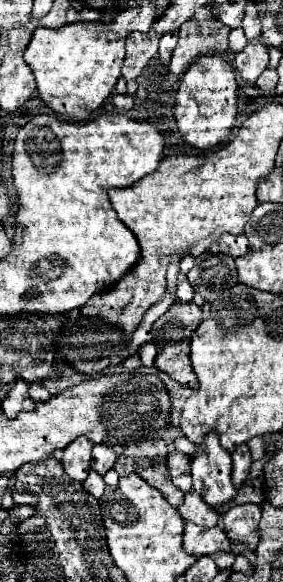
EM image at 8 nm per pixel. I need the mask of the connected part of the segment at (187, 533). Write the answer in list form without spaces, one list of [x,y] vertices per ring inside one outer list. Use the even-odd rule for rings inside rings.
[[[186,523],[184,527],[184,549],[196,557],[212,555],[216,551],[228,551],[230,541],[222,527],[198,527],[194,523]]]

